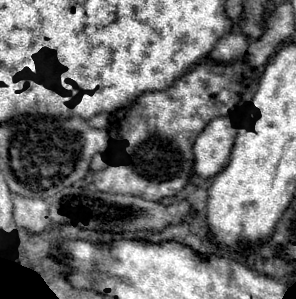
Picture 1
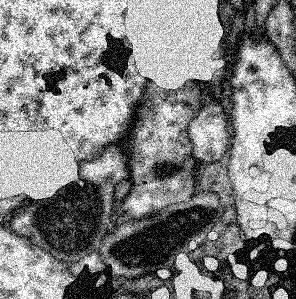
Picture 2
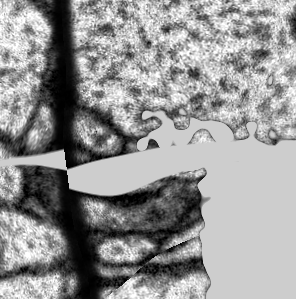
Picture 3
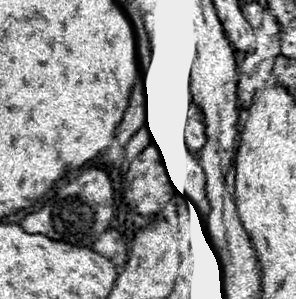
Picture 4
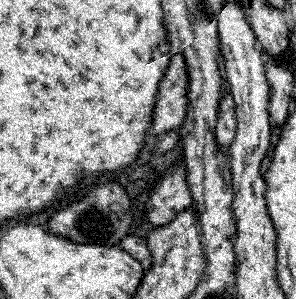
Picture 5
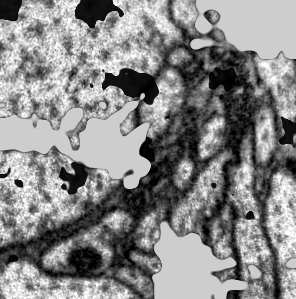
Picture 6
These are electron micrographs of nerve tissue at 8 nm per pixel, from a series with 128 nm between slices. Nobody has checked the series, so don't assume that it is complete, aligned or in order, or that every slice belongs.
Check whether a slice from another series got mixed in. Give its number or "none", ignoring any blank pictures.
none

